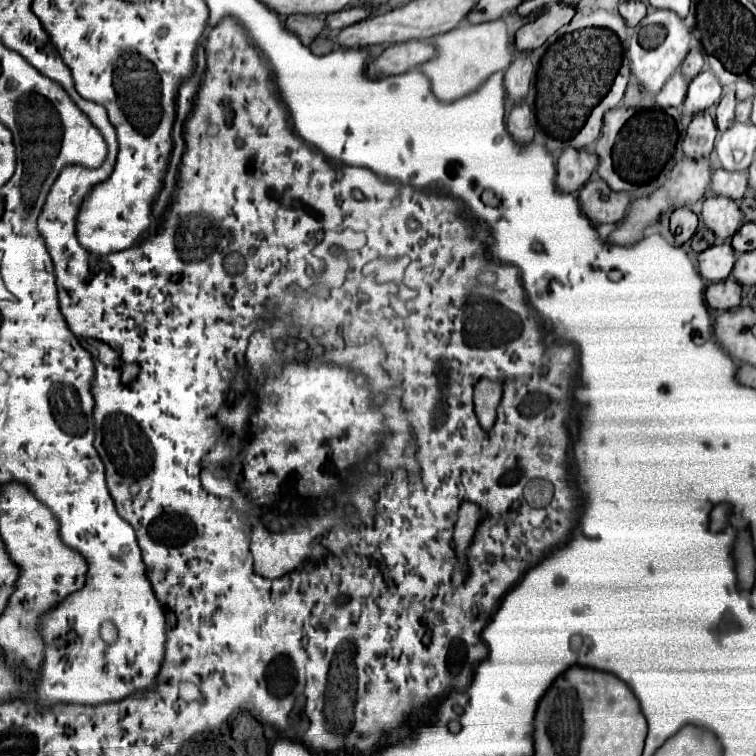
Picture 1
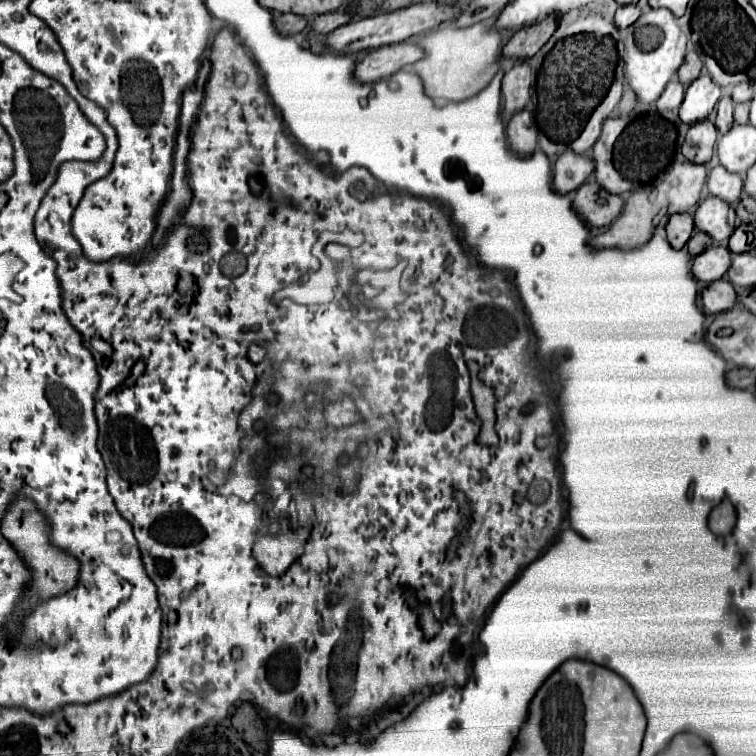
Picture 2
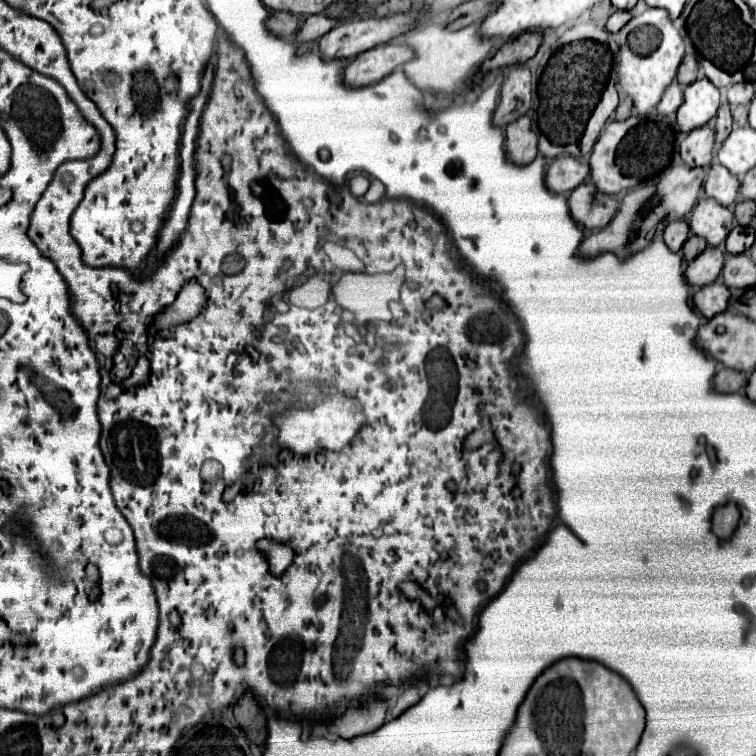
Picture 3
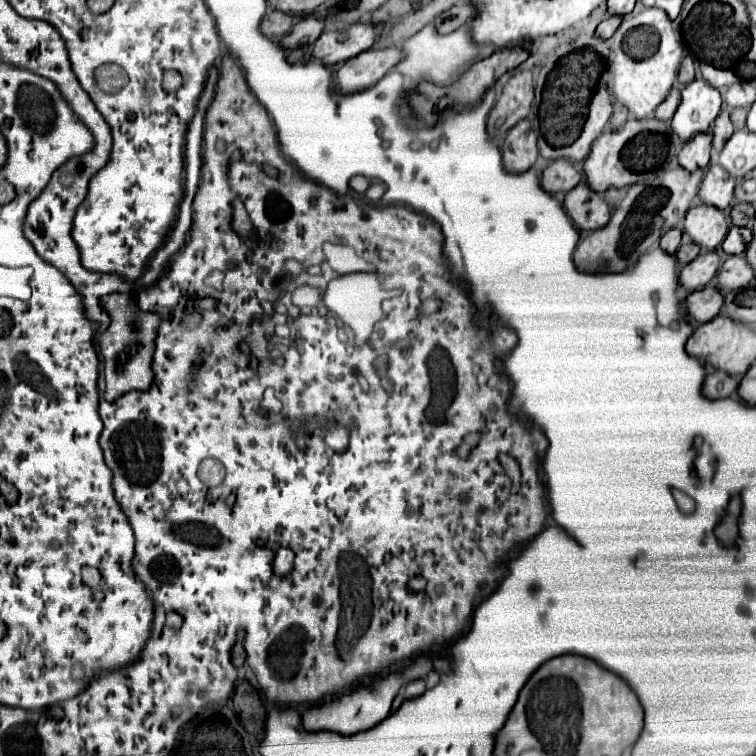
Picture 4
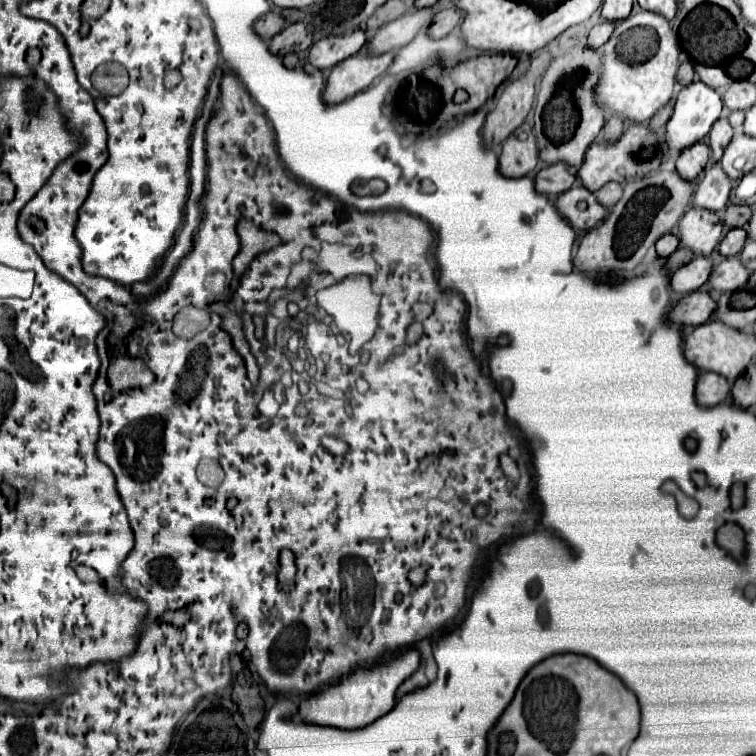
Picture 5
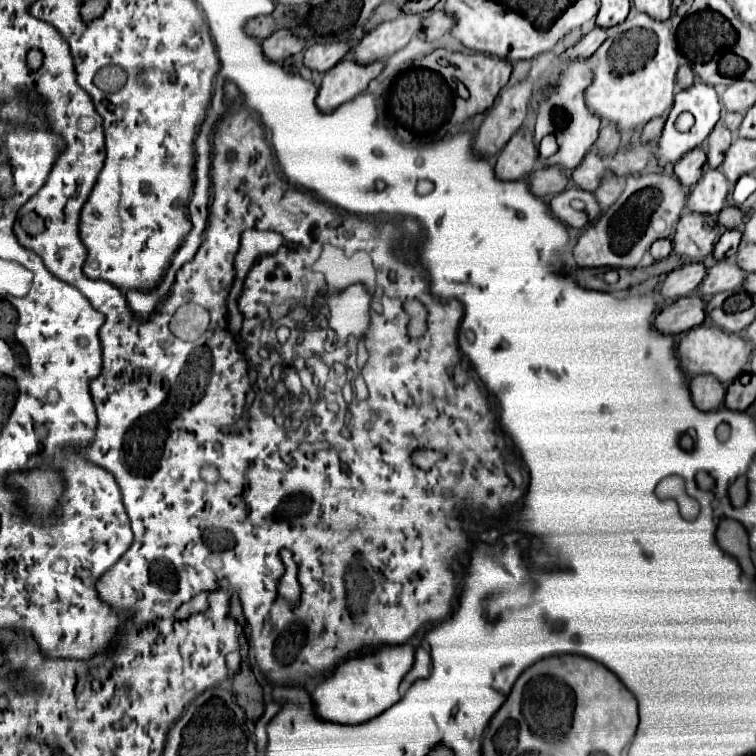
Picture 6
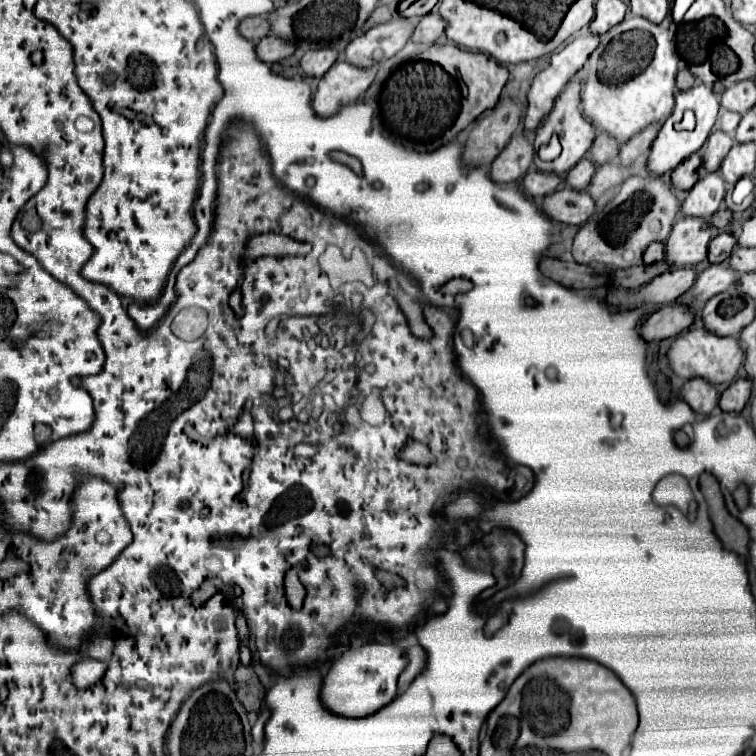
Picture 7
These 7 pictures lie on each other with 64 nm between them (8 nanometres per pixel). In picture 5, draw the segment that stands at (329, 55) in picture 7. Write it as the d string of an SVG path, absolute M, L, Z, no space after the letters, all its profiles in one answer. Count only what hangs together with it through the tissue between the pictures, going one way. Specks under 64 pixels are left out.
M362 30L348 32L348 36L326 36L324 40L318 40L310 48L308 62L320 70L332 68L334 64L342 62L344 58L358 54L364 48L366 40L368 40L368 36Z

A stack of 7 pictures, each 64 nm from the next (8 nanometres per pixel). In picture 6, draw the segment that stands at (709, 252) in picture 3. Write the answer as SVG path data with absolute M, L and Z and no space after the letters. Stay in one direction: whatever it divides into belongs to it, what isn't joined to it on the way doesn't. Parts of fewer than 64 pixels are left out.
M688 262L682 268L670 272L662 284L660 294L664 298L680 298L692 294L706 276L704 262Z

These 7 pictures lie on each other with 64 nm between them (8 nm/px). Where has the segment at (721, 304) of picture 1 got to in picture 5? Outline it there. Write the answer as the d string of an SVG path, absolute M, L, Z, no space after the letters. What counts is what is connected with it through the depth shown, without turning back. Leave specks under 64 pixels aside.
M696 290L692 294L686 294L680 304L676 304L670 312L670 320L674 324L684 326L698 326L708 322L708 318L716 310L716 300L706 290Z

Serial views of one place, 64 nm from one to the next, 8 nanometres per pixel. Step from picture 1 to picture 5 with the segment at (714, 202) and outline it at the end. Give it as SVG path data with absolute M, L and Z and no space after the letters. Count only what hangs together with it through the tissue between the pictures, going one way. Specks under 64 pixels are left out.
M690 208L678 226L680 244L696 254L710 256L726 234L726 224L720 214L704 208Z

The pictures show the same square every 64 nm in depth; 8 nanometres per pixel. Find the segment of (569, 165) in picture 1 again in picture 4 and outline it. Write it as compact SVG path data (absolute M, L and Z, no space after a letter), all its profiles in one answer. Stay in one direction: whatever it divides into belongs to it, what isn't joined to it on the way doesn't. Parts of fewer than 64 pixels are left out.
M554 160L542 172L542 188L550 194L562 194L572 190L576 184L584 180L584 170L580 170L570 160Z

